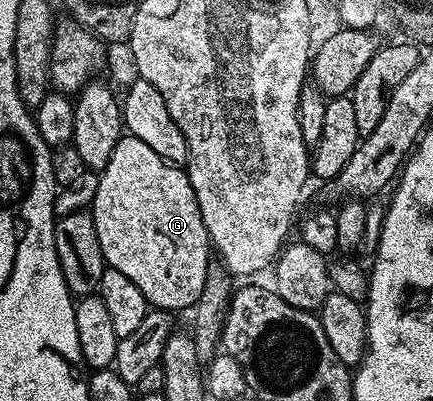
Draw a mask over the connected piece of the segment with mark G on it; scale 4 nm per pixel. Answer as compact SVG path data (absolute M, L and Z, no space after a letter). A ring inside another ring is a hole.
M126 133L98 179L92 214L107 264L133 281L151 308L171 313L193 308L204 288L212 248L189 174Z

